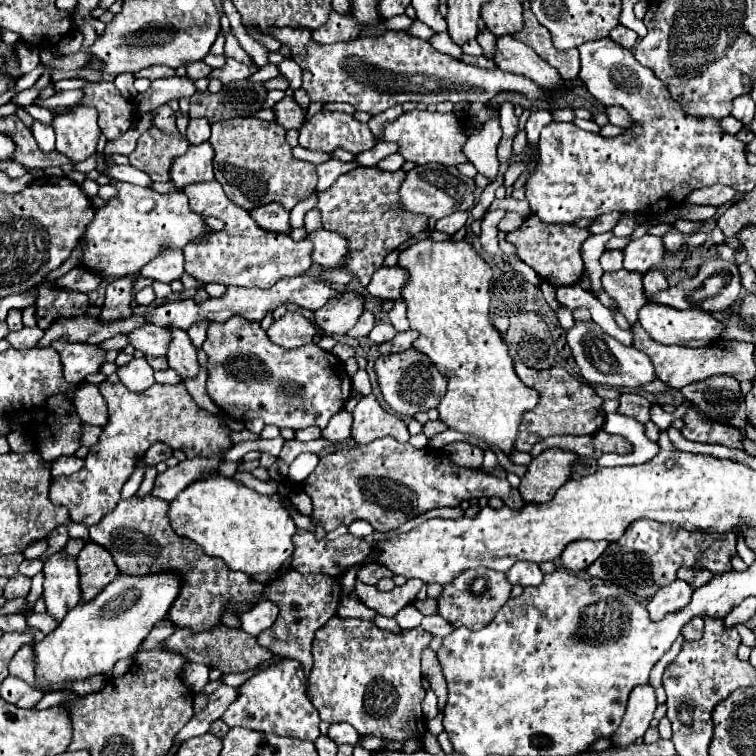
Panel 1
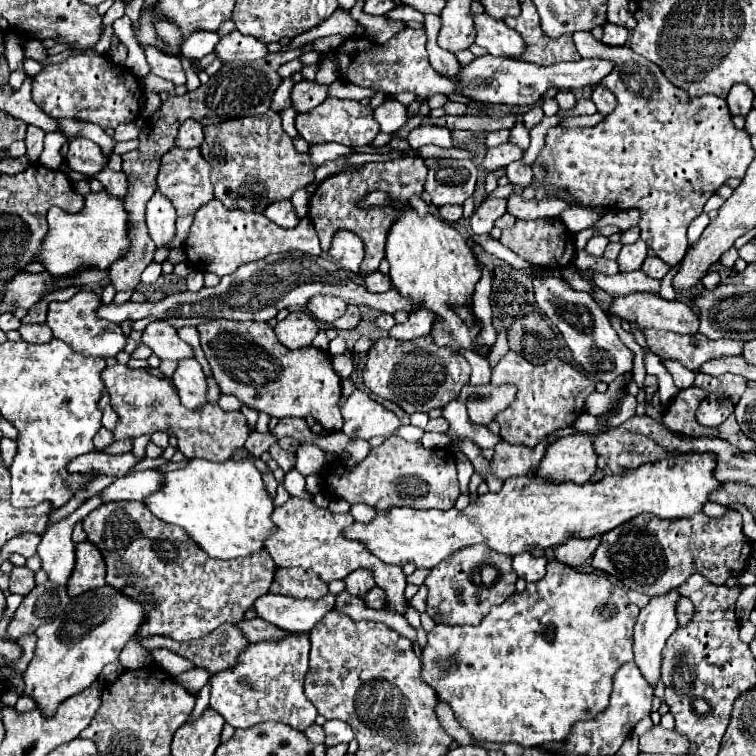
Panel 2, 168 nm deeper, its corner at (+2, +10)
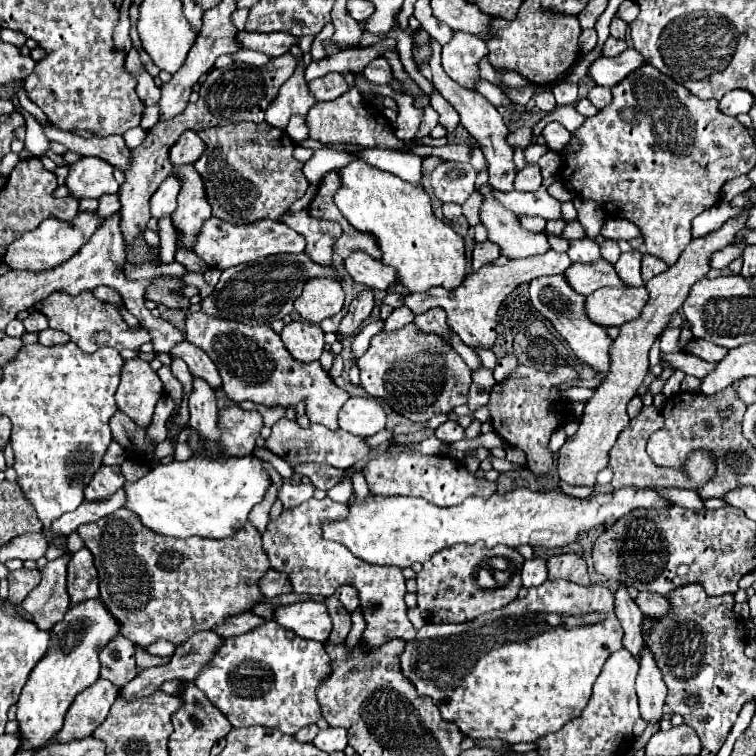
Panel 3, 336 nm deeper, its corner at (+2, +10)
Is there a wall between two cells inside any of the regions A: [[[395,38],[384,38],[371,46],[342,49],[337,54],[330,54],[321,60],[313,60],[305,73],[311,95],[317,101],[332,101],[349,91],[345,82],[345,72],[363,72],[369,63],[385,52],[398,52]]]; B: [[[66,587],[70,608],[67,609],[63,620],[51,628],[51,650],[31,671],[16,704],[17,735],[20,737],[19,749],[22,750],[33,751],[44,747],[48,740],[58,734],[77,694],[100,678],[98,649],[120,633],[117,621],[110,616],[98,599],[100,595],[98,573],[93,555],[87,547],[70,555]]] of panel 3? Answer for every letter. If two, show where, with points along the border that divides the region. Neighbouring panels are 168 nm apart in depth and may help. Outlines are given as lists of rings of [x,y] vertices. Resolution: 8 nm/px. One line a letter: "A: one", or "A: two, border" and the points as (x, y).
A: two, border (342, 74), (332, 71), (308, 81)
B: two, border (97, 599), (91, 598), (70, 605)

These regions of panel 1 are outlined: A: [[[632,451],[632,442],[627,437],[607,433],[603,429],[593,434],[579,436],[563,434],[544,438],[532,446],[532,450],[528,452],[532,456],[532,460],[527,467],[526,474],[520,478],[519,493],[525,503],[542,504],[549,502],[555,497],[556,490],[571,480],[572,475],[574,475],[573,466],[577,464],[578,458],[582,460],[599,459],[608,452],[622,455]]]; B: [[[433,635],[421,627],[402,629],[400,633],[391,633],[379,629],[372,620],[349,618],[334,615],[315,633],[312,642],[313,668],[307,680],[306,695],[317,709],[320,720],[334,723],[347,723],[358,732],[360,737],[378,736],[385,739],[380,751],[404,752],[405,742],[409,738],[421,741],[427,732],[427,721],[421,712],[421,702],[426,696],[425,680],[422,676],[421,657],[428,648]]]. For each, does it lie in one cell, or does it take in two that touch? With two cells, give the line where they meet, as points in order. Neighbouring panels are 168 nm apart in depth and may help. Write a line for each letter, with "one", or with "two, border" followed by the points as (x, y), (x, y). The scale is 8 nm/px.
A: two, border (578, 457), (568, 449), (555, 446), (543, 450), (532, 458)
B: one

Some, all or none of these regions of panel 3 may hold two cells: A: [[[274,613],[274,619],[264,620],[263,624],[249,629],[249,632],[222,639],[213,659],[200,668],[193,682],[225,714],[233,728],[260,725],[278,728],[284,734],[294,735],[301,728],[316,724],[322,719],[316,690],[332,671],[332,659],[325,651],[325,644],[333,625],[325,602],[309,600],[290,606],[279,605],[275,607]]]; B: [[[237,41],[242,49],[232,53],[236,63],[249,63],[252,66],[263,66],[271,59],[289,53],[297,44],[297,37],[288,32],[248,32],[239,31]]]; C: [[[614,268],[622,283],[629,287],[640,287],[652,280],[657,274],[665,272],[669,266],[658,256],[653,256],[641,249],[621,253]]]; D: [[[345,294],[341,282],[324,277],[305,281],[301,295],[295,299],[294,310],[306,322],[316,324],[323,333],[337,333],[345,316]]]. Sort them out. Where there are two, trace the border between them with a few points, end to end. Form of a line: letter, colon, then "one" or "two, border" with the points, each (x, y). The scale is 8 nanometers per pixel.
A: two, border (273, 619), (294, 631), (301, 638), (316, 640), (324, 645)
B: two, border (242, 49), (257, 50), (273, 57)
C: two, border (643, 251), (641, 253), (640, 274), (645, 283)
D: two, border (344, 307), (323, 319), (318, 325)

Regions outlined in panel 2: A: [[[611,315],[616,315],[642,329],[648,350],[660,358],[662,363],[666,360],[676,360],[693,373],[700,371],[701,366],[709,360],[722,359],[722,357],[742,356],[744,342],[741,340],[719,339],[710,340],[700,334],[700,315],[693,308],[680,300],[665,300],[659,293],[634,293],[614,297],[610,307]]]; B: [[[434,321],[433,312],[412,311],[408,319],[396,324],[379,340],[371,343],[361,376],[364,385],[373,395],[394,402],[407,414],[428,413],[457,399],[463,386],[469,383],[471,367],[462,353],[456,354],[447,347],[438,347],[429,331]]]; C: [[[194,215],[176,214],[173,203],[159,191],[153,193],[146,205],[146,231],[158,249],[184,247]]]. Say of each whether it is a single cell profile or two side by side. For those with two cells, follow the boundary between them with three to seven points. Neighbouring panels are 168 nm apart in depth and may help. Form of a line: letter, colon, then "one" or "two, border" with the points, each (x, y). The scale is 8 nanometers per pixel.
A: two, border (642, 330), (653, 328), (682, 334), (697, 331)
B: two, border (387, 335), (394, 339), (402, 340), (415, 339), (425, 334), (428, 335)
C: two, border (177, 216), (175, 219), (175, 238), (171, 243), (172, 247)

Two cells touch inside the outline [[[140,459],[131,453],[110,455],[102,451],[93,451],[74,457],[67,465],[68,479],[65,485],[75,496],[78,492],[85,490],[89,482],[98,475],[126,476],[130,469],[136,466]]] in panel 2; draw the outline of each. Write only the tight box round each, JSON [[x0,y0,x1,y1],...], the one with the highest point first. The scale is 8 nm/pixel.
[[67,451,140,476],[65,473,98,496]]

